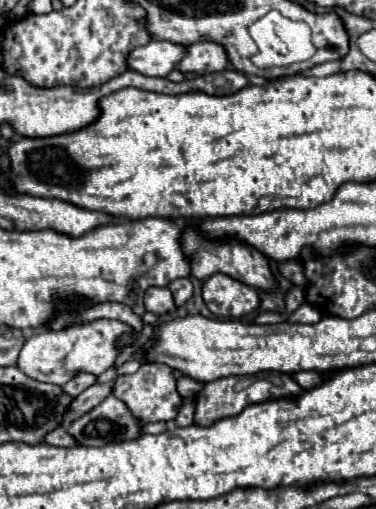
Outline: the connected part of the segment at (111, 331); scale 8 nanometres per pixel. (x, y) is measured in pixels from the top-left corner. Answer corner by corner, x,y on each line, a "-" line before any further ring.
96,320
96,322
86,322
86,324
74,324
74,326
68,326
58,332
40,330
24,342
16,366
26,376
30,376
38,382
50,382
50,384
58,384
58,386
66,384
70,378
74,378
80,372
92,372
98,376
114,364
114,360
118,356
116,340
126,332
132,332
132,328
122,322
114,322
114,320

